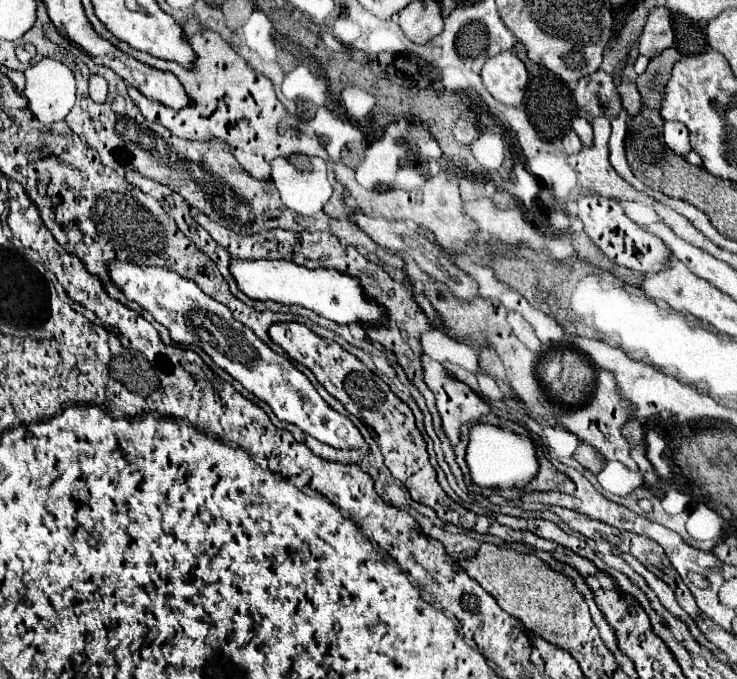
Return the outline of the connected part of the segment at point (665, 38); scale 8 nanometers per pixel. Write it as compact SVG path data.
M654 8L642 30L638 50L640 54L652 58L674 44L674 32L670 24L670 12L666 8Z

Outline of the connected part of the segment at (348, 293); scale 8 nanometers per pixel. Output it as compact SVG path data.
M232 258L230 272L238 282L238 288L254 300L274 300L286 306L304 306L318 316L342 326L358 324L368 328L380 328L388 322L388 312L382 304L376 304L364 292L360 292L360 280L350 274L328 268L304 268L288 260L238 260Z

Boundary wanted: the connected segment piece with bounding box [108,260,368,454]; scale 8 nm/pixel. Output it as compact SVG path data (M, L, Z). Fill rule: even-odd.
M110 262L110 278L122 288L124 296L138 302L160 324L164 324L178 344L196 344L210 358L236 378L246 390L264 400L278 420L298 426L308 436L326 442L336 450L360 450L368 454L368 442L360 430L340 412L332 410L328 402L316 392L312 382L284 356L270 350L250 328L232 318L232 312L206 296L192 280L176 272L152 266L138 266L134 262Z

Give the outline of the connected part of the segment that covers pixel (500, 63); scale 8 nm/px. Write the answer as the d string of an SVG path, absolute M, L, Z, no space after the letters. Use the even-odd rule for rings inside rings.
M500 52L486 60L482 68L486 90L506 106L518 106L524 98L528 72L524 62L512 52Z

